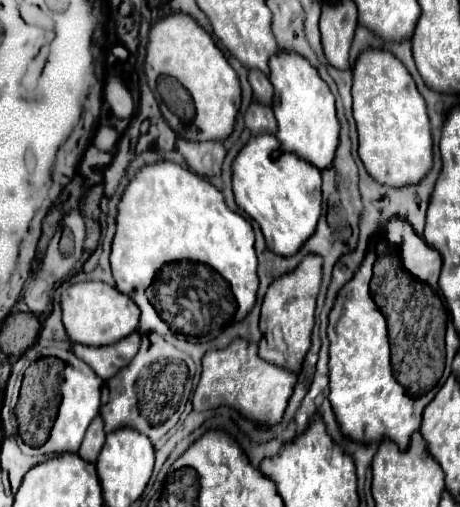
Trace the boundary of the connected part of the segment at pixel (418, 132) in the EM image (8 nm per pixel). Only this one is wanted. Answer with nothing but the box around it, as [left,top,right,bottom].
[354,51,432,187]

